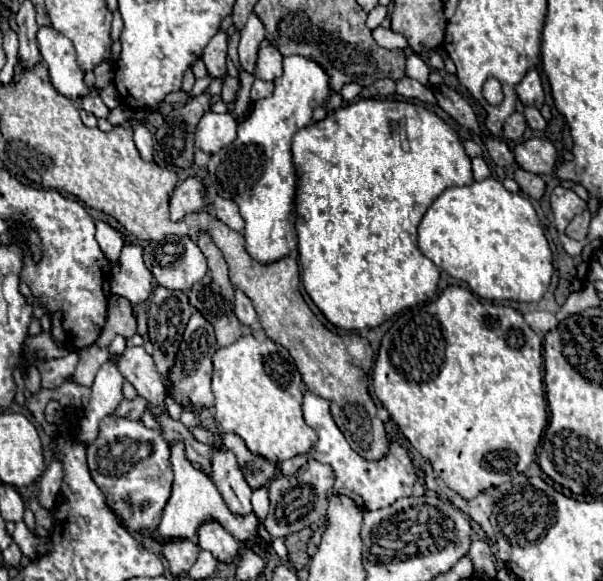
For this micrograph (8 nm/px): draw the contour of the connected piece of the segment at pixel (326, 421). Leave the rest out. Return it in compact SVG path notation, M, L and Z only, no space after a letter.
M304 391L302 413L304 413L304 421L318 435L318 441L310 449L310 457L332 467L332 471L336 475L334 493L352 497L356 501L356 505L360 505L362 509L382 509L382 507L392 505L396 499L408 497L412 493L412 485L416 481L416 469L414 469L408 453L398 443L390 443L390 451L384 459L366 461L364 457L360 457L358 453L354 453L350 449L342 431L336 427L332 415L330 415L328 401L324 401L322 397L316 397L310 391Z

